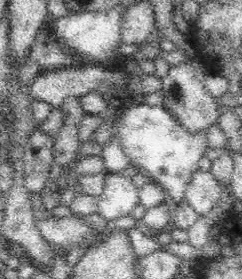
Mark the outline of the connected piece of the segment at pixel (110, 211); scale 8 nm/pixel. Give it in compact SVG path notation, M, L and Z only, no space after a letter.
M108 173L104 188L97 197L99 206L96 214L103 217L107 223L109 220L133 215L140 202L139 191L133 181L121 173Z

